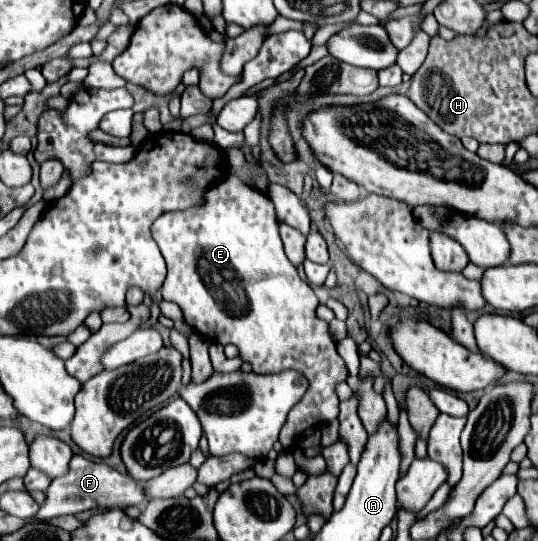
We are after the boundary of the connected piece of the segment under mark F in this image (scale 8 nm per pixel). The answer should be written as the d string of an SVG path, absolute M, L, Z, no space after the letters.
M75 455L69 463L69 471L63 477L53 479L49 489L45 491L45 501L39 507L35 519L53 519L63 515L77 515L87 509L99 509L99 507L127 507L127 505L141 505L145 501L143 497L143 485L135 479L111 469L105 463L91 463L81 455Z

